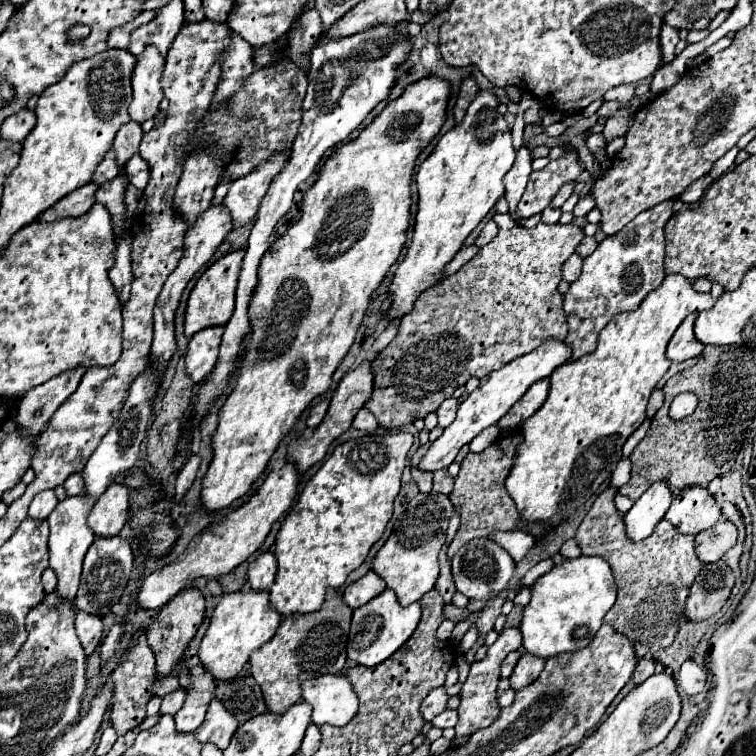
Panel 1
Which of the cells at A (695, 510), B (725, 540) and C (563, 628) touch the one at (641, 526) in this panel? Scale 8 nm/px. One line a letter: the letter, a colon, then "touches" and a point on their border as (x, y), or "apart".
A: touches (668, 507)
B: apart
C: apart

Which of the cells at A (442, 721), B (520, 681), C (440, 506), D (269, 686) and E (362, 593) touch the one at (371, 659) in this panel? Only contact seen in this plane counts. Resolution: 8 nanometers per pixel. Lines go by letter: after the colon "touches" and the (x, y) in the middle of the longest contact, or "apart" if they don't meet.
A: apart
B: apart
C: touches (397, 598)
D: touches (347, 634)
E: touches (370, 601)

